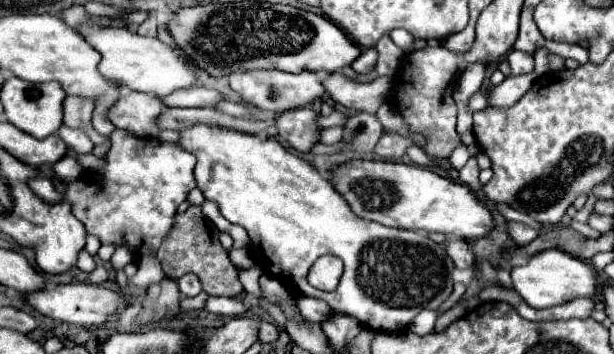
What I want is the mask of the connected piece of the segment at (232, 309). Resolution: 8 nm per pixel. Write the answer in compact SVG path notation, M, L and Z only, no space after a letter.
M208 298L208 312L222 316L242 316L246 312L246 304L238 298Z

